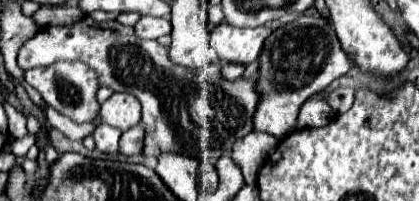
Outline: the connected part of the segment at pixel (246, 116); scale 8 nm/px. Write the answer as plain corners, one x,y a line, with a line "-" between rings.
88,16
70,26
44,26
18,52
18,66
22,70
46,66
58,60
82,60
98,72
98,80
102,86
110,86
116,92
130,92
140,100
142,124
146,126
146,138
144,138
144,150
142,150
144,156
158,158
164,152
176,152
196,160
210,160
214,156
214,162
216,162
222,156
226,146
230,152
238,138
244,138
254,130
254,112
260,102
258,76
252,76
252,78
242,76
230,82
220,74
220,64
214,62
208,66
208,78
206,78
200,72
174,64
168,56
168,46
160,46
156,40
140,40
130,26
122,26
116,20
94,22

